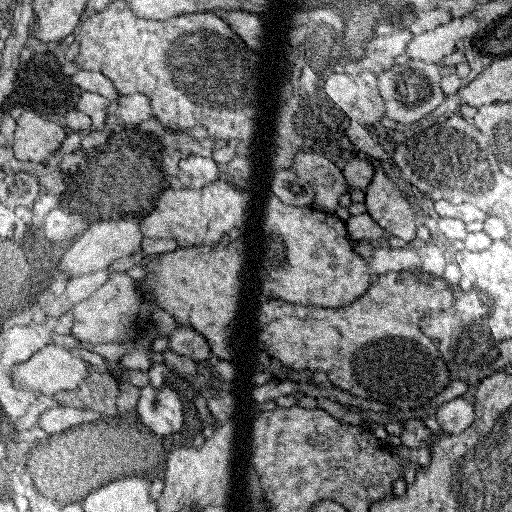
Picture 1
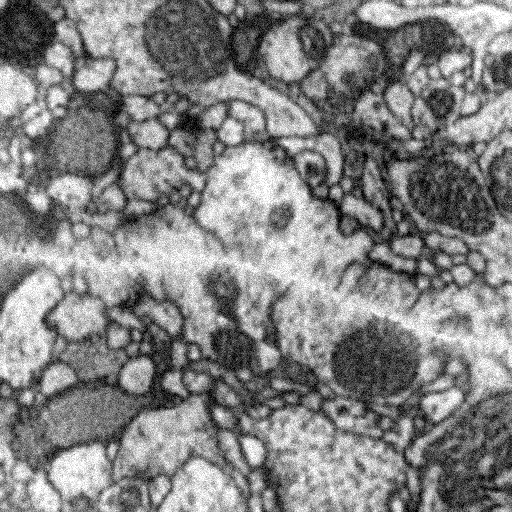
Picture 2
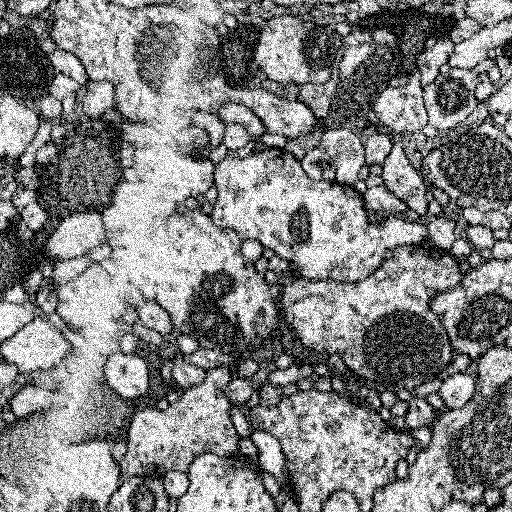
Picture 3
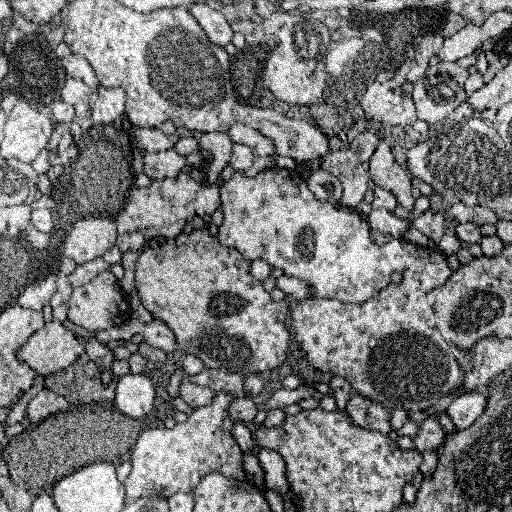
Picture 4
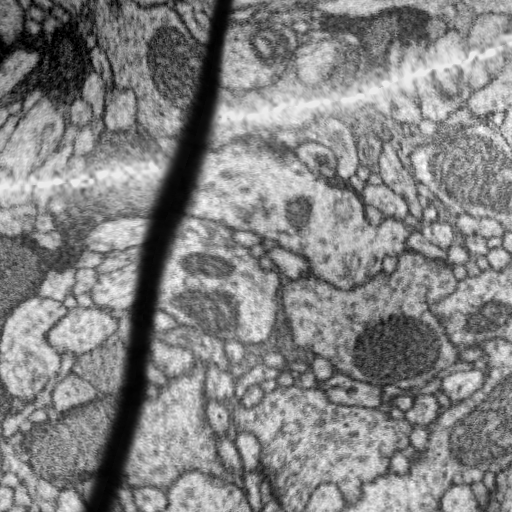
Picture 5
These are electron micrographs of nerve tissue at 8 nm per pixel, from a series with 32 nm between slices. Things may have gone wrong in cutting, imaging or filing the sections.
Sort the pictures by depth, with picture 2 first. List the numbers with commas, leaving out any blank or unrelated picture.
2, 5, 4, 3, 1

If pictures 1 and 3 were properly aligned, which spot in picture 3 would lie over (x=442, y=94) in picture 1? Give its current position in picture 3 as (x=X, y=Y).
(x=475, y=101)

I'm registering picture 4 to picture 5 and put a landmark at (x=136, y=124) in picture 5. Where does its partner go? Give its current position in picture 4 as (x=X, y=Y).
(x=122, y=119)

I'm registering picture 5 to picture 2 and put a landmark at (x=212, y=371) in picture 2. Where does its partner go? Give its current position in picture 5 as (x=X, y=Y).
(x=194, y=342)

